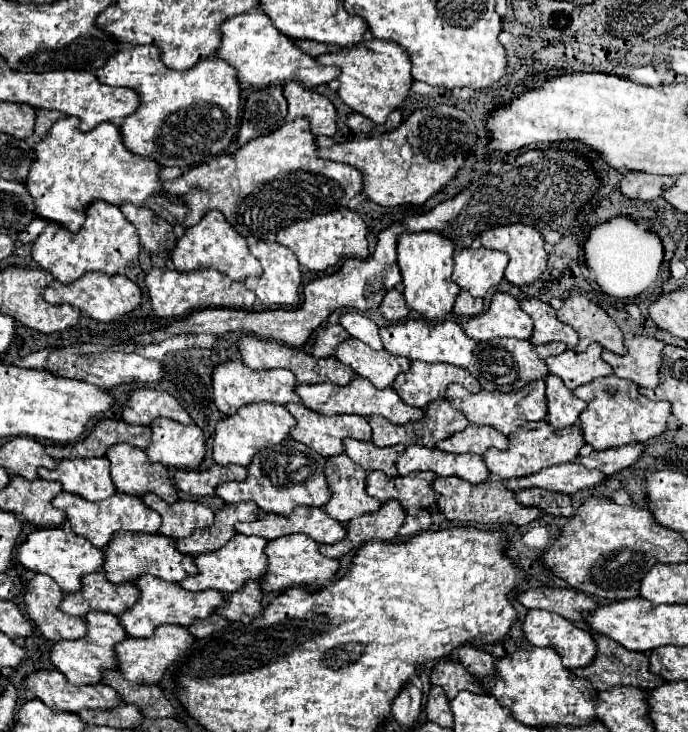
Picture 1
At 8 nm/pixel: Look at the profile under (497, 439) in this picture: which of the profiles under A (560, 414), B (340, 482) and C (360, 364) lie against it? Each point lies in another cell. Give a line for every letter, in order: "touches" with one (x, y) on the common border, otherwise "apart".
A: apart
B: apart
C: apart

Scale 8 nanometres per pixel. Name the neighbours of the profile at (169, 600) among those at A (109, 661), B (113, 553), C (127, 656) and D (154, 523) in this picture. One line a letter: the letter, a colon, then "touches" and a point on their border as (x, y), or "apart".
A: touches (123, 626)
B: touches (157, 577)
C: touches (156, 629)
D: apart

